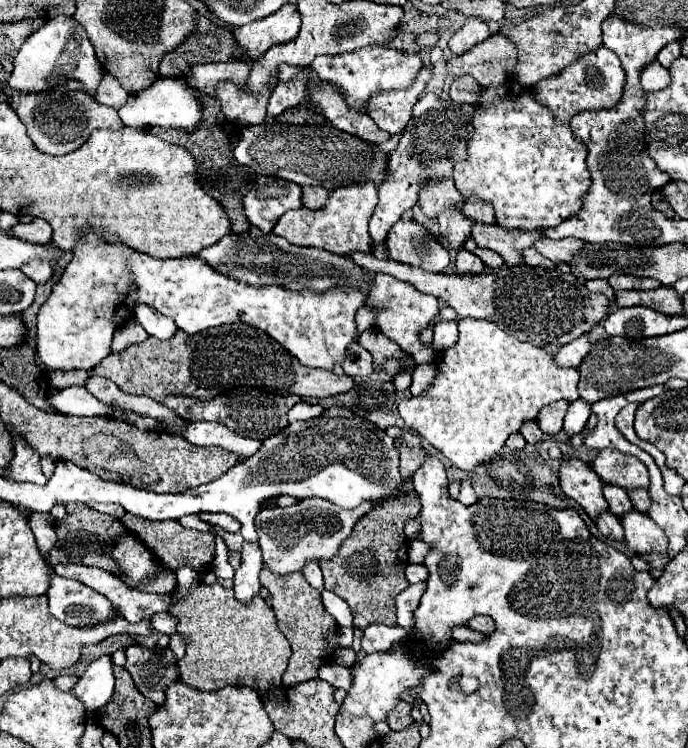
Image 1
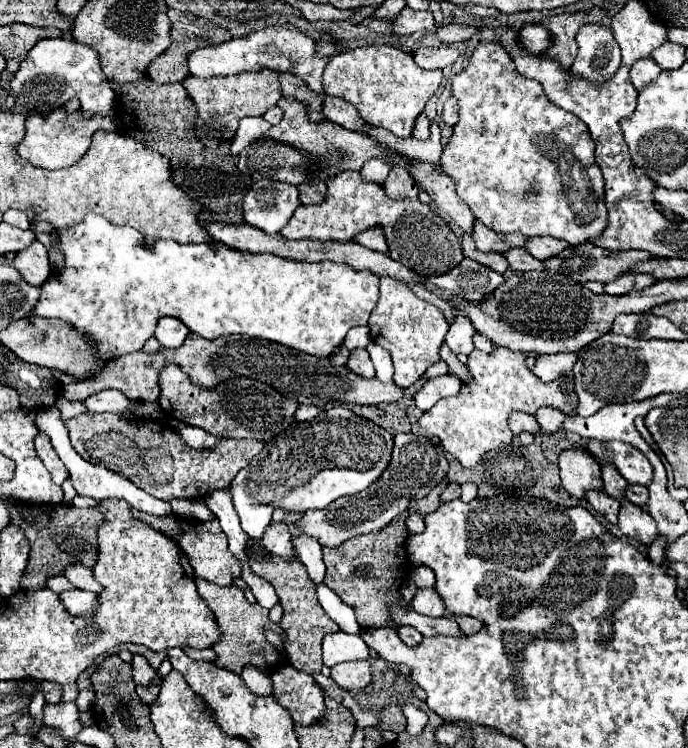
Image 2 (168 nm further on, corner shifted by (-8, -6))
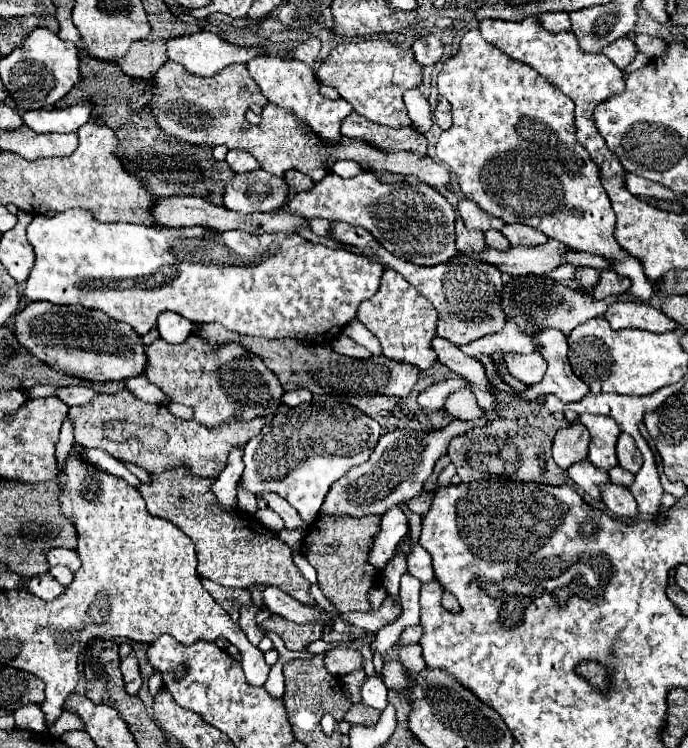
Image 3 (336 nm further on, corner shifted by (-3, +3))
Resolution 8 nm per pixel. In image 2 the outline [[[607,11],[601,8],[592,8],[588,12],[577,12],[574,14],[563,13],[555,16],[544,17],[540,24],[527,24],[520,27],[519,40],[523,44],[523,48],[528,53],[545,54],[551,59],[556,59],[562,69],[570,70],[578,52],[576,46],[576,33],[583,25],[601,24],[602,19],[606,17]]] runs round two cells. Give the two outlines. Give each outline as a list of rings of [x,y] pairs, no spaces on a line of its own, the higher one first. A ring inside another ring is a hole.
[[[595,7],[588,12],[544,17],[540,24],[550,30],[554,40],[554,46],[546,51],[545,56],[556,59],[562,69],[570,70],[578,52],[576,33],[583,25],[601,24],[606,14],[607,11]]]
[[[527,24],[520,27],[519,40],[528,53],[545,54],[554,46],[551,32],[542,24]]]

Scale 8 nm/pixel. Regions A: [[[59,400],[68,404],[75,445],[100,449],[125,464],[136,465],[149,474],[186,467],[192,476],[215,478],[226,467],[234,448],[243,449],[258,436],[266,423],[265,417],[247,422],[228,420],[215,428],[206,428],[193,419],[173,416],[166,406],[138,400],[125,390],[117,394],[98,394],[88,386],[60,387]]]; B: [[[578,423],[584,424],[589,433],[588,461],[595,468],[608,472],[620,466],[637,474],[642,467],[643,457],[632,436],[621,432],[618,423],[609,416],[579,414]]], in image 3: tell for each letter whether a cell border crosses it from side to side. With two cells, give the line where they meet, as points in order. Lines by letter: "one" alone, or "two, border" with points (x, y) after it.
A: two, border (97, 393), (87, 403), (69, 407)
B: two, border (621, 433), (617, 436), (615, 446), (619, 464)

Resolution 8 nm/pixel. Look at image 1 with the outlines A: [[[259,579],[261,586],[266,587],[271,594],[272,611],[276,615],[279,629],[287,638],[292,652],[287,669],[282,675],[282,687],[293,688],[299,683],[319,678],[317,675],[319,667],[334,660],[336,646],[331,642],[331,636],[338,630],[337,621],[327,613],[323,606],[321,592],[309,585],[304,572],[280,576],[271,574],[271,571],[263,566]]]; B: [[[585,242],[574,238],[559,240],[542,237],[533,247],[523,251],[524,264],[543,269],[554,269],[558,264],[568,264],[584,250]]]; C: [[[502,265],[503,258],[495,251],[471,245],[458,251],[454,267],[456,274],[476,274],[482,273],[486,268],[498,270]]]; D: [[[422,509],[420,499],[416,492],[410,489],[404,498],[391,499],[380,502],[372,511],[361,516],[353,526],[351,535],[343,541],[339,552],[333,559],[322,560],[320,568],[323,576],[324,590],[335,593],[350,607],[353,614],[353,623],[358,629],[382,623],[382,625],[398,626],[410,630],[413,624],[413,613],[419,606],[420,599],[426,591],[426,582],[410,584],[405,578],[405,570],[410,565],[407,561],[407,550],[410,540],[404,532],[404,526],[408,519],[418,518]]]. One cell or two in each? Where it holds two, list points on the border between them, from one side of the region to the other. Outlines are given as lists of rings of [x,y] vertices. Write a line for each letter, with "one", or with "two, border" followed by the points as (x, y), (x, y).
A: one
B: two, border (534, 246), (545, 256), (556, 265)
C: two, border (466, 249), (472, 252), (486, 267)
D: two, border (409, 583), (394, 599), (397, 625)

